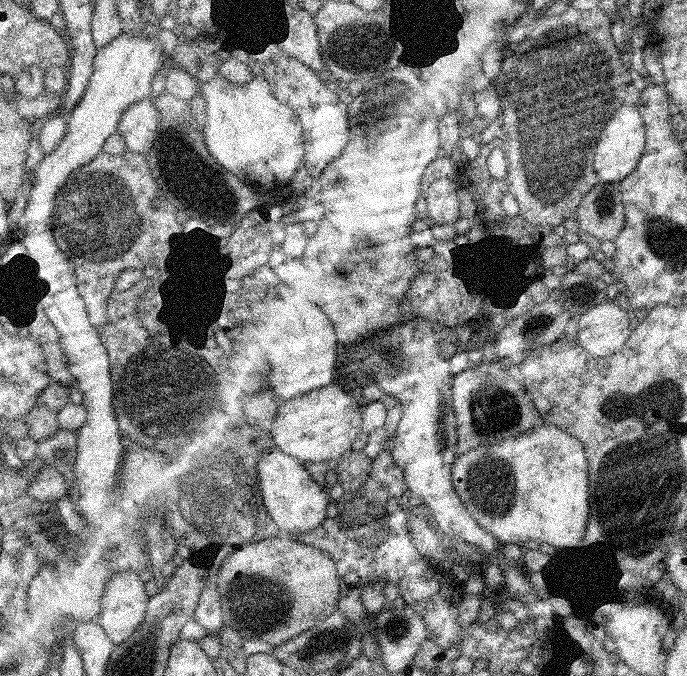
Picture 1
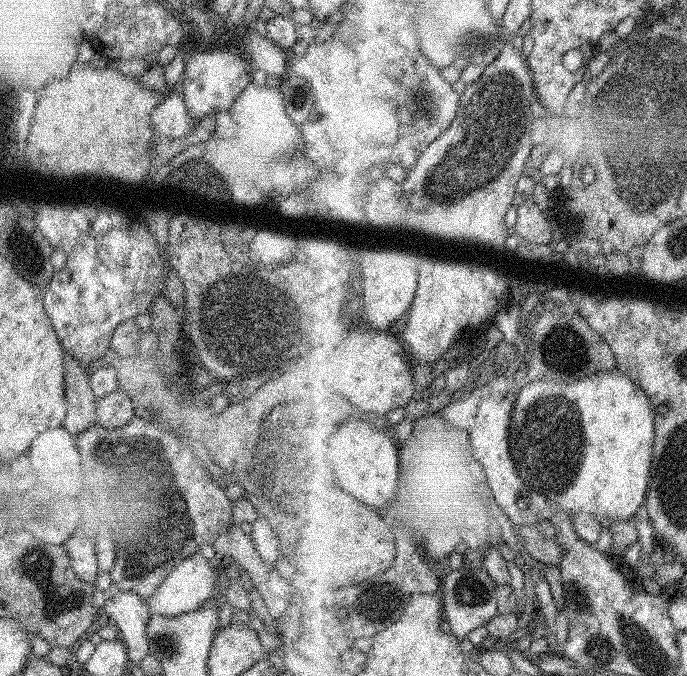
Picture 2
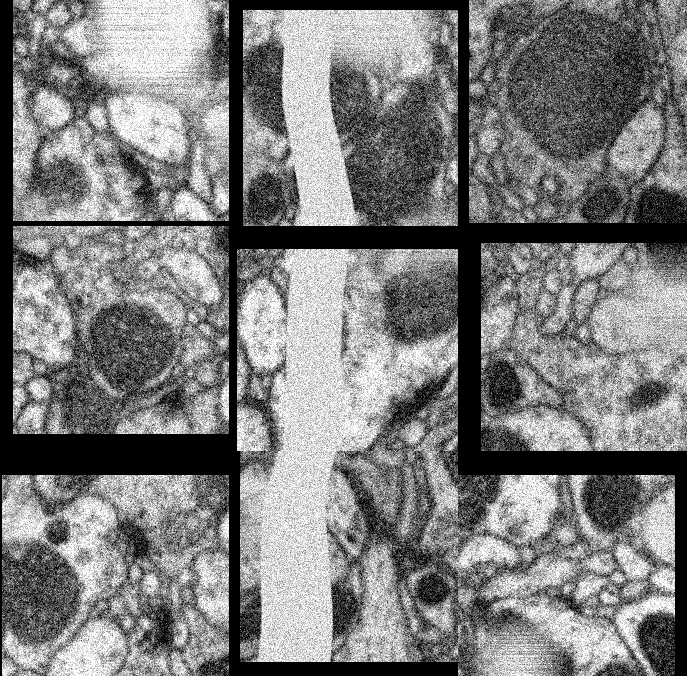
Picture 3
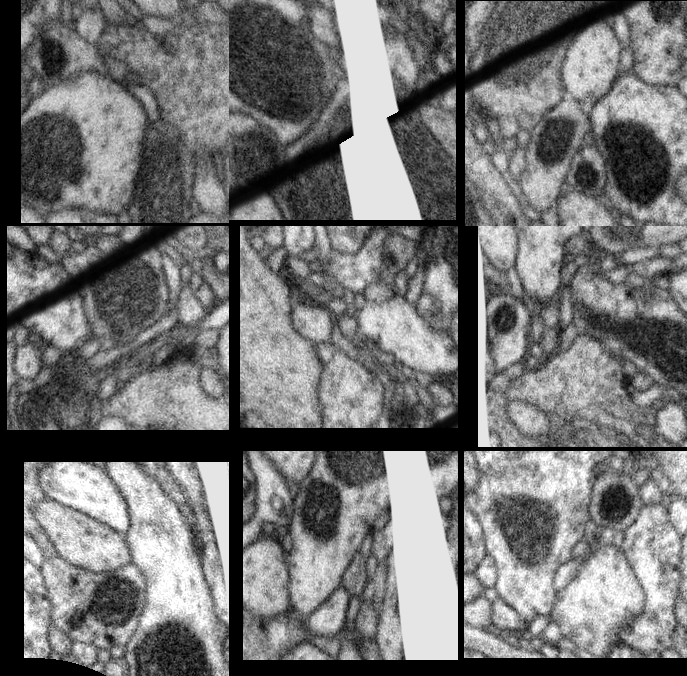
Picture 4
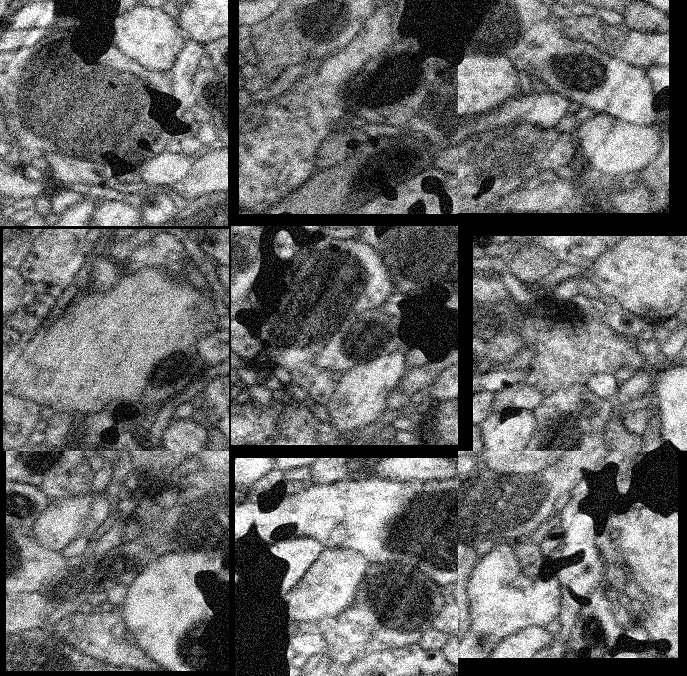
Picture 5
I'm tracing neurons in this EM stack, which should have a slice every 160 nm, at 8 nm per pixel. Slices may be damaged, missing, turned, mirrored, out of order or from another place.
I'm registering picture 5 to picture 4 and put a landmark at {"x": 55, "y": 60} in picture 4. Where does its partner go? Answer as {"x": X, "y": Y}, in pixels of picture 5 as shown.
{"x": 124, "y": 625}

